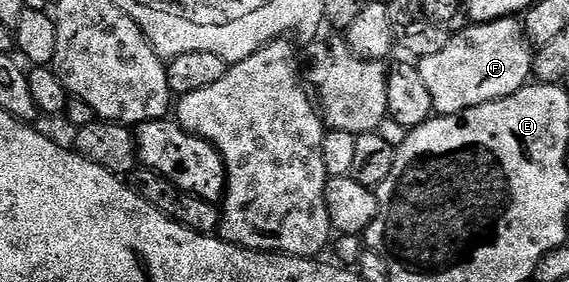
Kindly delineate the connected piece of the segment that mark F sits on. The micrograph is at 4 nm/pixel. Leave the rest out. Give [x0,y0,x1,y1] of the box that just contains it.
[417,19,532,116]

